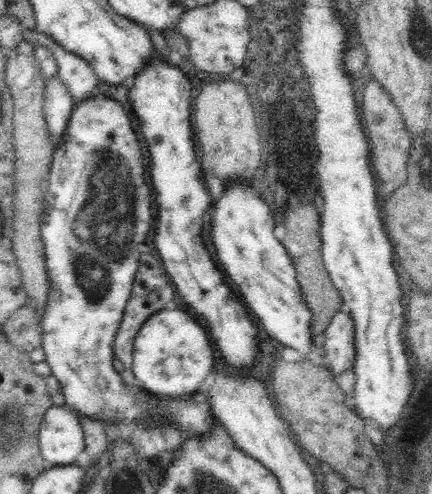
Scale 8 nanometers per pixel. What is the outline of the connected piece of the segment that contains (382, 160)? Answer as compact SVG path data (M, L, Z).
M373 76L364 87L360 116L370 145L372 169L375 174L378 174L379 185L396 182L402 186L407 179L406 164L410 156L412 136L407 131L402 115L391 99L391 94L388 94Z

